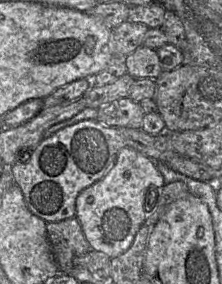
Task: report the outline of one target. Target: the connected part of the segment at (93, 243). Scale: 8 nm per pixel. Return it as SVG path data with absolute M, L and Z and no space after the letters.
M131 147L118 152L107 174L82 190L75 202L75 218L80 223L90 249L115 258L129 249L135 234L147 216L145 196L150 187L162 189L166 184L156 162Z

